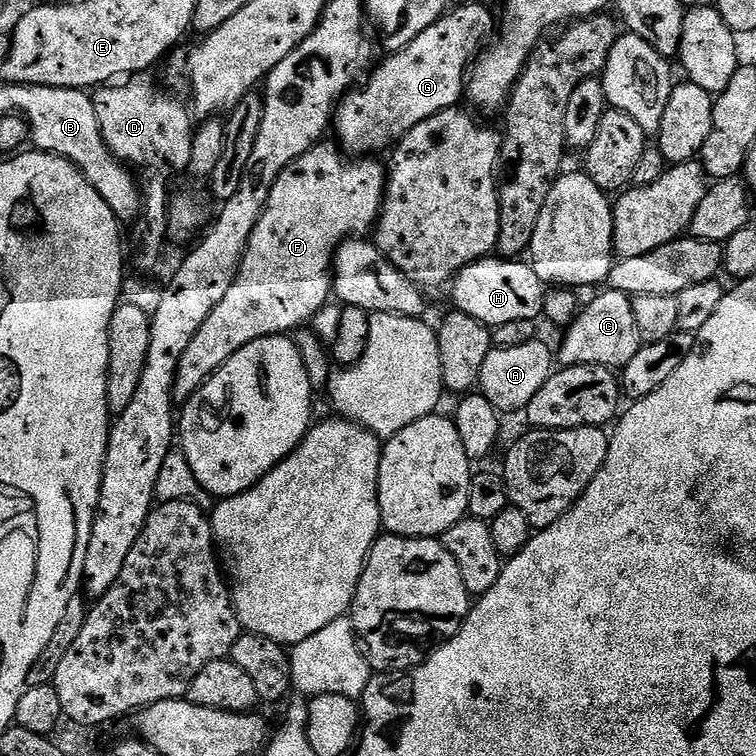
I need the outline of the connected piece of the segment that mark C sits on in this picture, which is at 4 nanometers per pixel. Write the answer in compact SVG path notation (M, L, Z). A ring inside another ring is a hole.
M604 290L601 296L594 297L589 304L587 301L581 307L576 320L568 325L563 336L560 352L558 348L558 360L563 367L601 364L613 370L623 370L626 362L638 354L642 343L638 322L634 318L632 296L625 292Z

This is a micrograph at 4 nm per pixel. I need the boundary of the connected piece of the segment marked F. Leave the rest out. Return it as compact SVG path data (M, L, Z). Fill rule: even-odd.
M328 143L313 144L310 151L290 162L290 166L278 174L278 182L274 182L270 198L250 234L250 242L246 246L242 266L234 278L234 286L230 286L226 298L222 298L222 302L210 310L210 318L202 322L202 330L194 334L194 342L190 342L182 362L178 364L174 382L174 397L177 401L187 402L230 357L242 350L242 346L258 338L295 333L295 328L312 322L333 295L336 251L345 240L359 237L380 219L386 183L385 165L380 165L376 158L349 158L335 143Z

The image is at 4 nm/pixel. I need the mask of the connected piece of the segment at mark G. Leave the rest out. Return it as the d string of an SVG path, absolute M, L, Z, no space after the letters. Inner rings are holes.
M484 4L456 6L445 12L434 26L422 30L401 52L391 53L381 64L379 61L359 85L360 92L349 91L334 113L334 132L336 128L343 151L376 154L379 148L391 149L418 122L426 122L426 118L442 110L457 107L460 96L462 100L466 92L470 65L497 24L497 17L495 20Z

